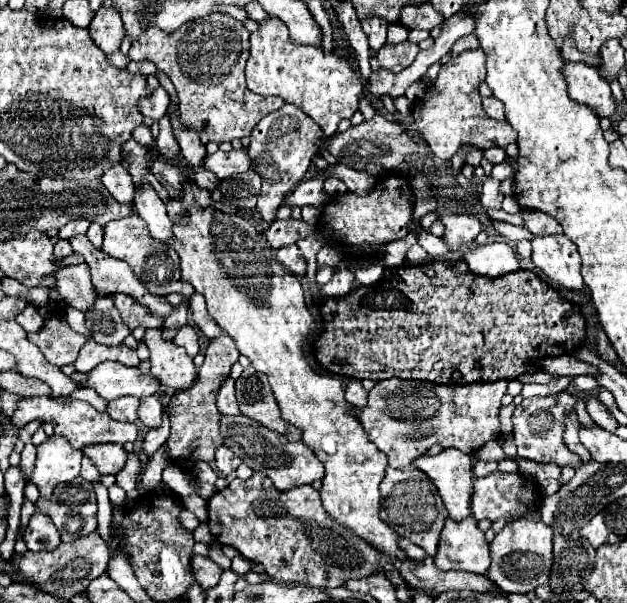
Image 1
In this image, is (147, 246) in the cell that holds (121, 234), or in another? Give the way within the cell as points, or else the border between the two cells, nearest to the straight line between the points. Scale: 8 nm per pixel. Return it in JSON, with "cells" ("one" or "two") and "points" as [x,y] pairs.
{"cells":"one","points":[[132,241]]}

